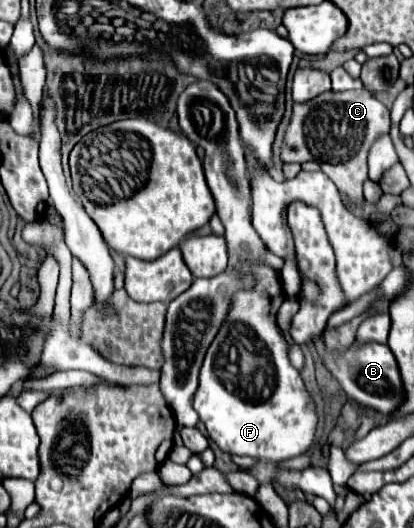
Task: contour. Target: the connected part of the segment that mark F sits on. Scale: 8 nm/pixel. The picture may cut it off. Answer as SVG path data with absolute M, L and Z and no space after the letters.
M248 261L248 267L250 267L248 273L254 277L254 285L248 289L240 289L230 297L230 309L226 313L226 319L218 335L214 337L212 345L208 347L204 365L200 369L200 385L194 395L194 409L200 415L200 421L206 425L210 439L222 451L258 459L258 465L250 467L248 471L260 483L276 479L286 487L294 485L294 487L300 487L304 493L324 497L334 507L337 494L334 493L330 473L326 469L306 467L302 471L286 471L276 465L282 459L292 459L304 453L312 445L318 417L316 417L314 403L300 379L300 373L292 369L292 363L288 359L288 343L276 323L276 313L284 301L280 273L264 261Z

